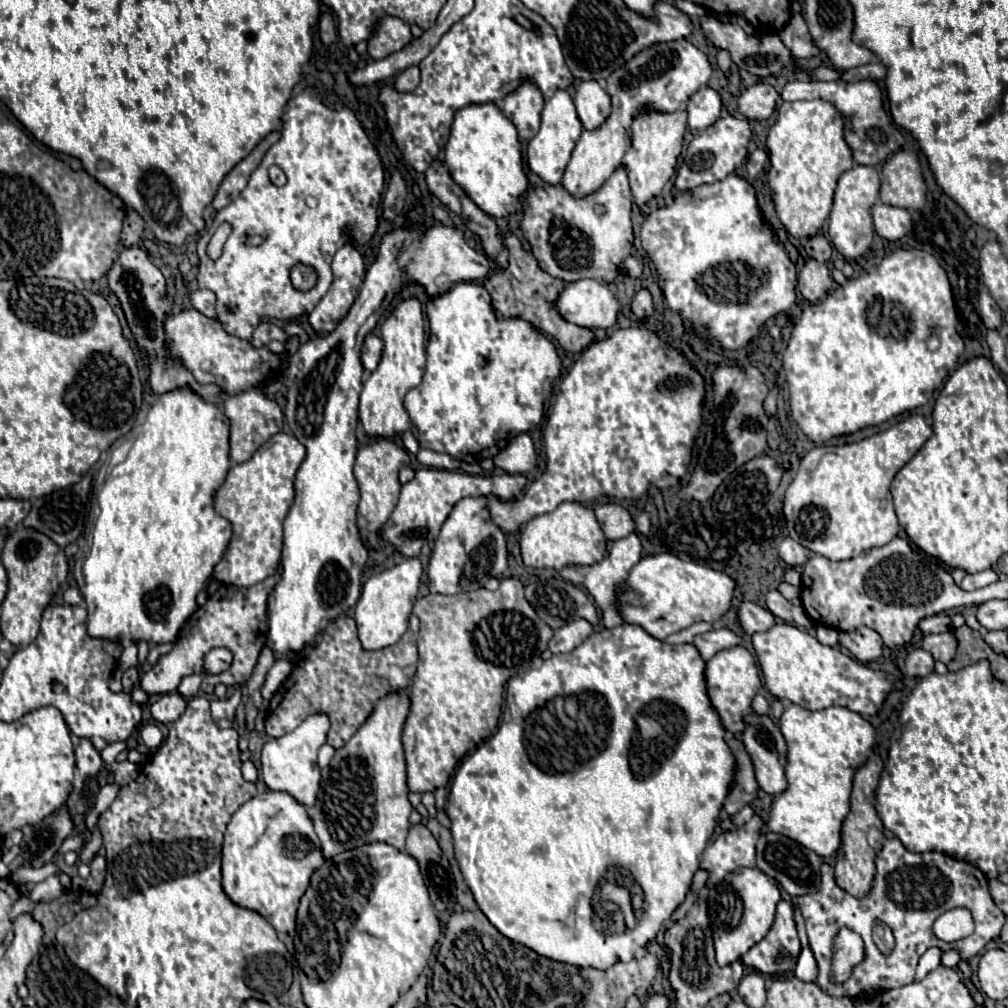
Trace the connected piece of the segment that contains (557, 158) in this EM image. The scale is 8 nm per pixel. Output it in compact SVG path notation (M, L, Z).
M557 90L549 100L545 100L545 106L541 110L541 128L537 136L533 136L527 144L527 164L531 172L535 172L547 184L559 184L563 178L565 166L569 162L569 156L579 140L581 130L583 130L583 124L577 118L569 92Z

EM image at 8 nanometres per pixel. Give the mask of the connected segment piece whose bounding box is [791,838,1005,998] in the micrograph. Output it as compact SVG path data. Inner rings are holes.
M897 838L883 842L883 848L877 852L875 866L877 872L871 890L863 898L855 898L849 892L841 890L835 884L833 868L829 864L823 864L821 888L815 894L791 900L793 906L799 906L801 916L805 920L809 944L819 964L817 986L825 994L853 998L863 990L899 988L901 984L913 982L917 960L927 948L939 946L943 952L947 950L947 944L935 938L933 922L951 908L967 908L971 910L975 920L975 932L969 938L951 944L961 952L963 960L971 960L987 942L999 938L1001 928L1005 924L1005 914L995 906L987 890L987 878L977 866L941 852L913 854L905 850L901 840ZM873 920L883 920L893 930L895 948L891 950L891 954L883 954L877 950L871 938ZM841 926L849 926L853 932L861 934L861 938L865 940L865 952L869 952L869 960L865 960L865 964L859 964L845 984L829 984L829 956L833 956L833 932L837 932L837 928Z

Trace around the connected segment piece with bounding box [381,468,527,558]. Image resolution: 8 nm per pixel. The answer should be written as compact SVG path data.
M419 468L415 470L413 480L401 486L401 496L391 512L389 520L381 526L381 542L393 546L401 556L415 558L421 554L421 546L429 544L437 538L445 516L449 516L449 508L457 504L457 500L465 496L489 496L493 494L499 498L517 498L526 486L527 479L522 475L471 475L449 470L435 470L435 468Z

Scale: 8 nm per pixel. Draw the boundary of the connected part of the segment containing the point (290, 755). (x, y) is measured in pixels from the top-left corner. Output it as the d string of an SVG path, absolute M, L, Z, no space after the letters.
M313 714L307 720L303 720L293 732L281 738L267 740L261 752L261 764L263 764L261 772L269 790L287 792L305 808L315 804L315 796L321 782L317 766L317 750L327 742L327 730L329 730L329 718L325 714Z

